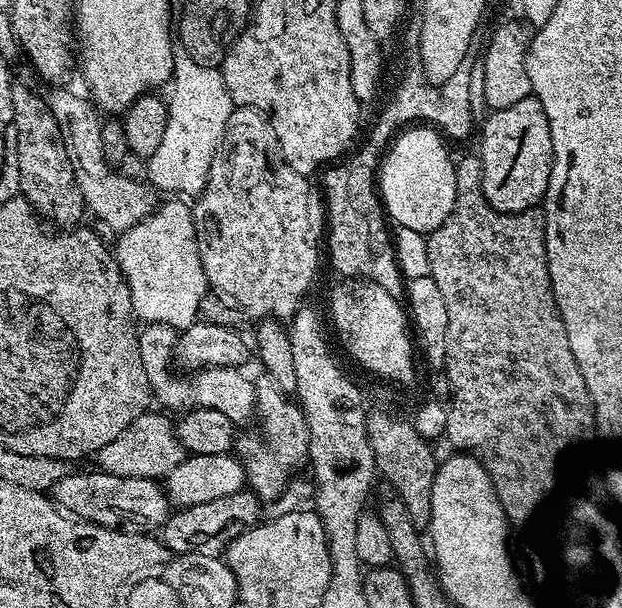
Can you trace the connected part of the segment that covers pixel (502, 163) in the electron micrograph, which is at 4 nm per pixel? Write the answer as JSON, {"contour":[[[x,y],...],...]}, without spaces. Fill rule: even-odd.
{"contour":[[[530,95],[528,98],[520,98],[520,102],[516,102],[513,106],[504,106],[503,108],[495,108],[489,113],[490,117],[486,121],[481,121],[480,132],[482,128],[482,149],[480,155],[482,158],[482,193],[484,198],[495,208],[497,212],[523,212],[529,208],[537,208],[543,203],[546,191],[548,190],[548,178],[552,174],[552,138],[548,130],[548,114],[544,114],[544,106],[540,106],[540,102],[535,96]]]}

